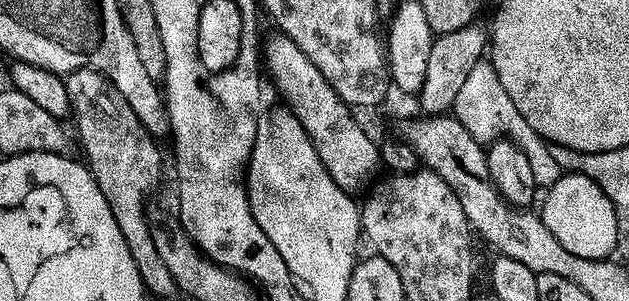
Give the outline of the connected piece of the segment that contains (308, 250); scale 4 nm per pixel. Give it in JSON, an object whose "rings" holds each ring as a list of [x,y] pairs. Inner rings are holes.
{"rings":[[[285,108],[270,110],[258,120],[258,131],[254,147],[250,153],[250,164],[244,175],[246,194],[250,197],[252,216],[260,228],[264,228],[264,236],[276,244],[276,252],[284,256],[284,264],[288,264],[290,273],[295,277],[308,275],[314,262],[350,262],[355,261],[354,253],[360,242],[360,206],[346,191],[341,190],[328,176],[328,168],[320,160],[308,132],[296,120],[296,116]]]}

